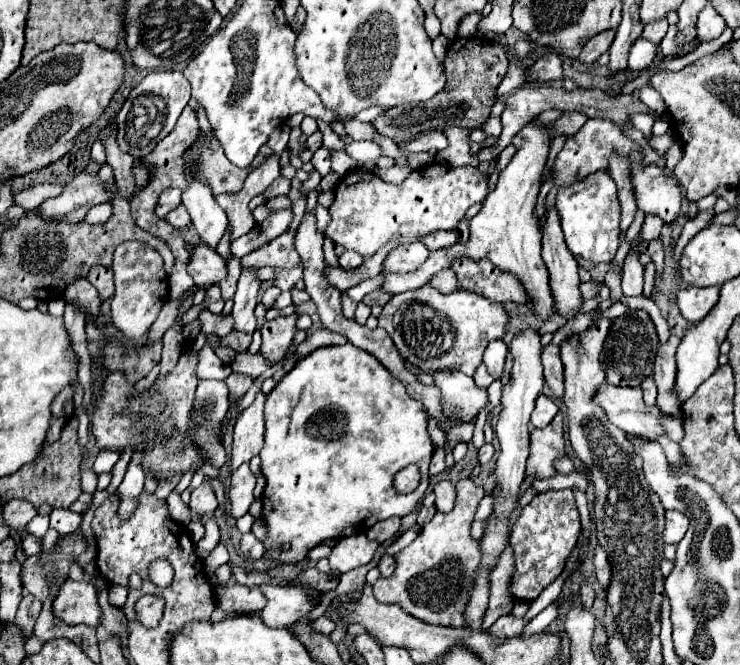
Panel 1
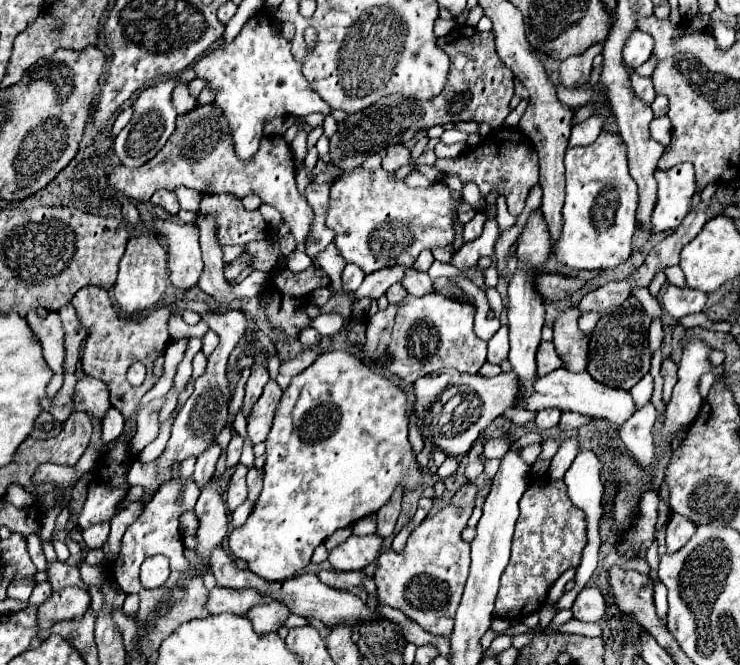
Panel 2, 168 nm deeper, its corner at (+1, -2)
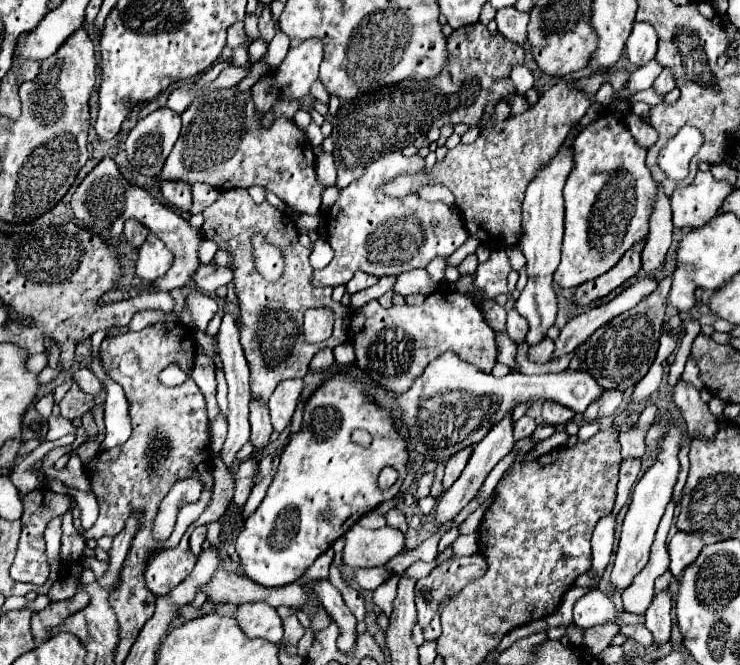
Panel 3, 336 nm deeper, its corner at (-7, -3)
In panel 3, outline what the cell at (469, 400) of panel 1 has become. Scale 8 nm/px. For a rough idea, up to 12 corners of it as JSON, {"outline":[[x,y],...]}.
{"outline":[[444,353],[398,397],[410,447],[446,461],[520,403],[584,413],[588,371],[506,377]]}

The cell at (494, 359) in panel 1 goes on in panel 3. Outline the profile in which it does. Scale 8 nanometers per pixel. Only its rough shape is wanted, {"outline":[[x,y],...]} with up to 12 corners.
{"outline":[[516,309],[508,313],[506,333],[516,345],[524,341],[528,323]]}

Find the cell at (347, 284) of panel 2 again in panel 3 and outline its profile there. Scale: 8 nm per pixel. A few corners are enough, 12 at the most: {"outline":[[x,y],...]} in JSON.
{"outline":[[364,271],[346,283],[346,291],[358,293],[378,281],[376,275]]}

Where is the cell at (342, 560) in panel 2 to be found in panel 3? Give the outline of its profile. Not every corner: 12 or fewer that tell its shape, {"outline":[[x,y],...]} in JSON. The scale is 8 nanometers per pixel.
{"outline":[[392,527],[346,533],[346,567],[380,567],[404,549]]}

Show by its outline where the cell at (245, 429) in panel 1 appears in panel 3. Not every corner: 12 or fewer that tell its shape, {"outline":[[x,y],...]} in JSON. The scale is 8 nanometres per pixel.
{"outline":[[302,379],[282,381],[272,393],[270,417],[274,431],[290,425]]}

